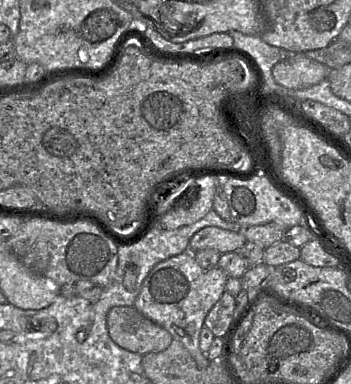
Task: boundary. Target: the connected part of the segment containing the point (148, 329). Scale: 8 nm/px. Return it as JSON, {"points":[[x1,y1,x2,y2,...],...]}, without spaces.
{"points":[[134,306,112,307,107,314,107,329,109,336,118,346,142,356,165,350,174,339,164,327,144,316]]}

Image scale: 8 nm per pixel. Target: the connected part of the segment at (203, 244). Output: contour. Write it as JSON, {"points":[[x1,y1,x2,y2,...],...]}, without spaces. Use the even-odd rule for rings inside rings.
{"points":[[208,226,193,235,188,251,194,253,203,249,214,249,224,254,237,251,246,243,247,239,239,232]]}

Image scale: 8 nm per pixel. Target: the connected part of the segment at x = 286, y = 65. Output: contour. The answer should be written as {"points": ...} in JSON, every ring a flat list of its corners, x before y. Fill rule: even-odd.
{"points":[[304,53,283,58,272,69,277,84,287,89,305,89,327,79,331,69]]}

